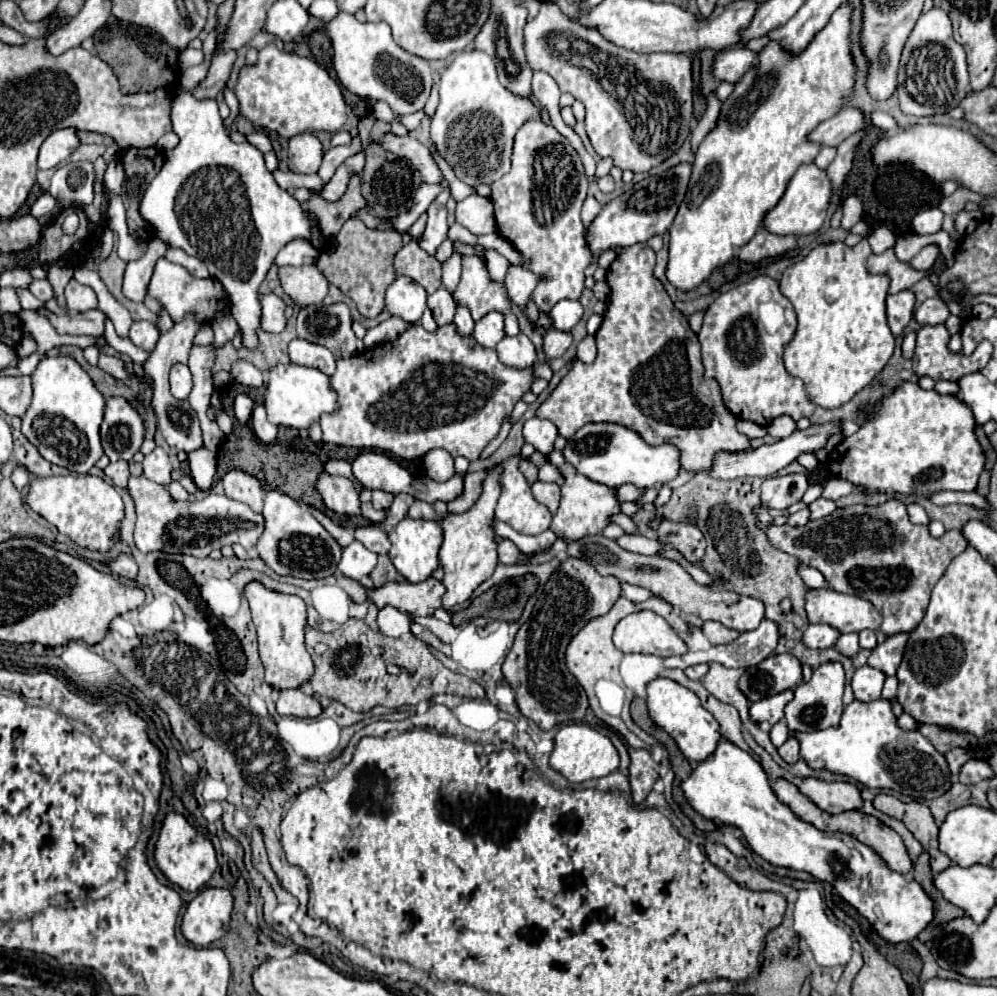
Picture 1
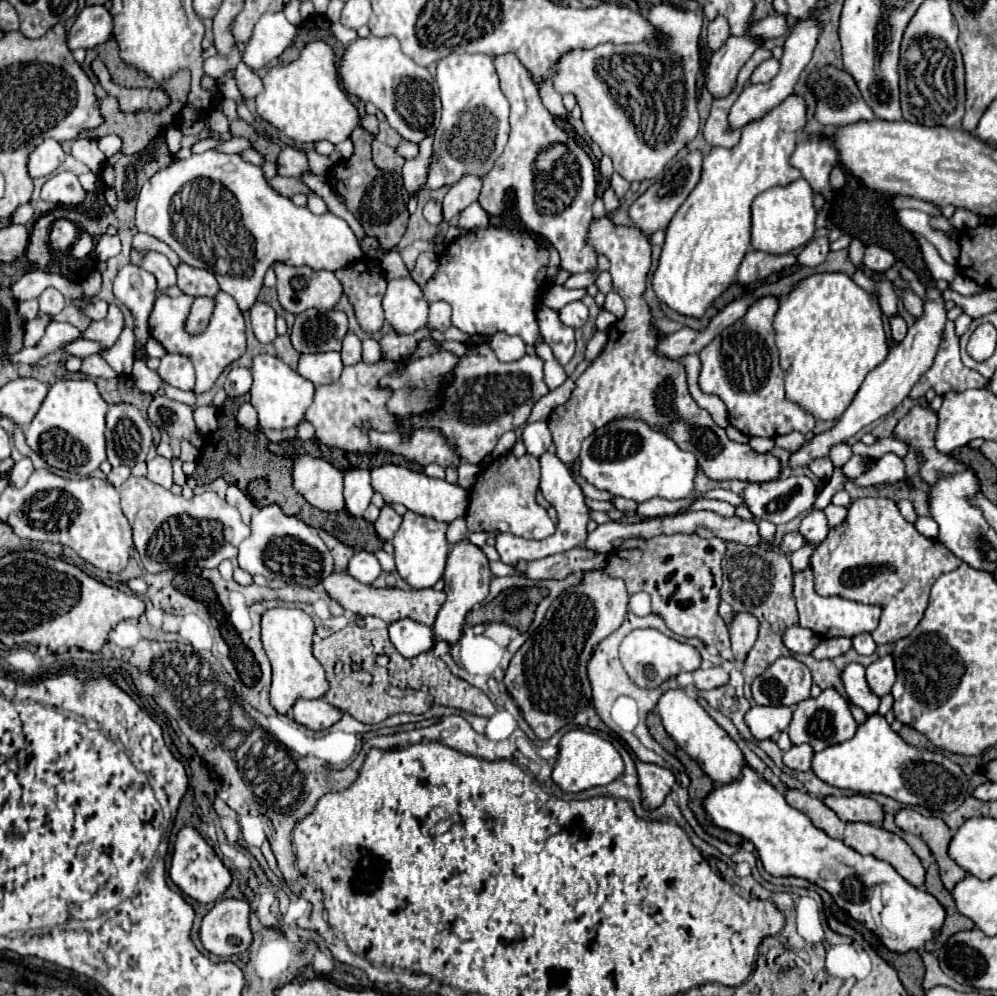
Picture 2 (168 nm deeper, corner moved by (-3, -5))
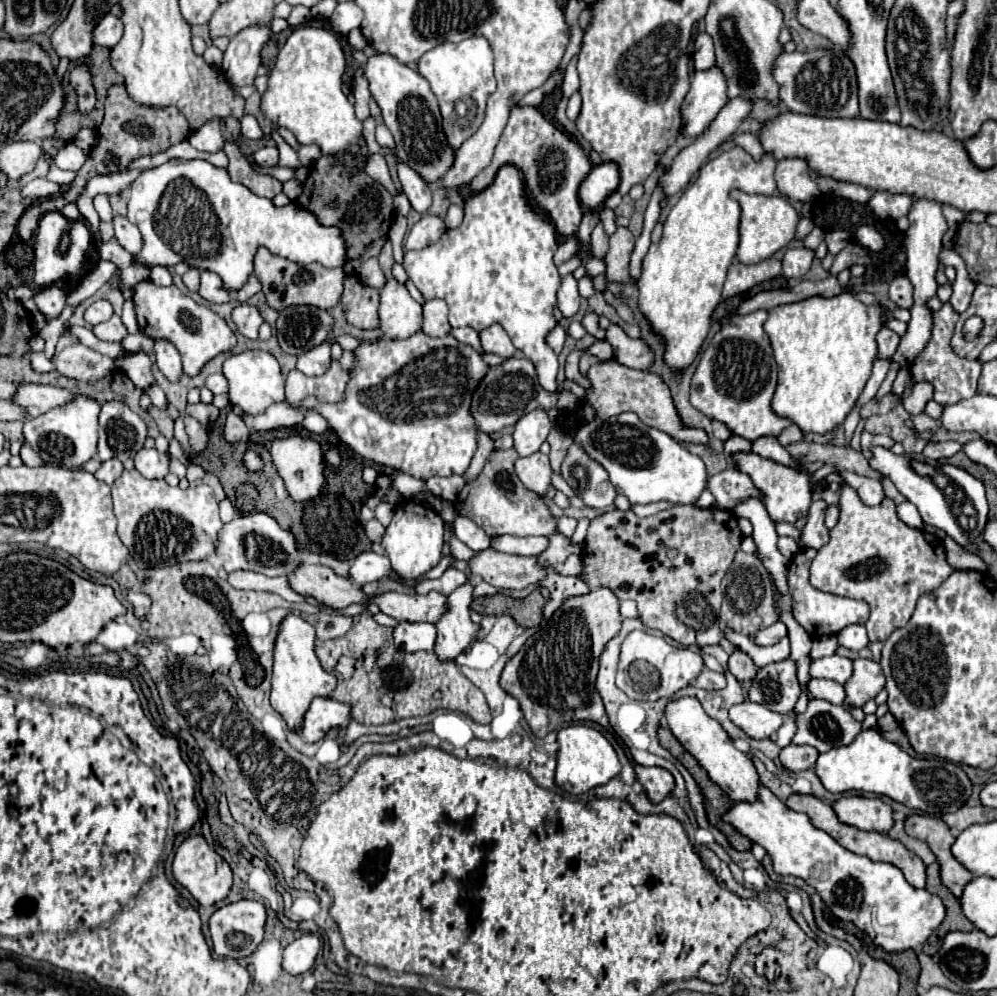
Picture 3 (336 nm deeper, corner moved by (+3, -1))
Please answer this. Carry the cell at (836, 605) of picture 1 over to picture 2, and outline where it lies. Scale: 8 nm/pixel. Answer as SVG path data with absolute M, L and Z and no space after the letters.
M810 565L794 573L794 599L800 615L800 625L812 629L818 637L854 637L858 633L870 633L876 629L880 621L880 607L876 605L864 605L856 601L848 601L842 597L822 597L814 591L814 581L812 581L812 569Z

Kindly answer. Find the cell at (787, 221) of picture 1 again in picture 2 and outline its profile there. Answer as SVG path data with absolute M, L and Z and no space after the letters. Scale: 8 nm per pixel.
M804 179L794 181L786 187L772 187L752 201L752 249L770 255L782 255L804 247L814 237L814 193Z

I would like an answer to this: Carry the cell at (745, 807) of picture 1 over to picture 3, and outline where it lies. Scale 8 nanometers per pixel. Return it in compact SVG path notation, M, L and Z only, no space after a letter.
M760 785L758 787L758 795L752 803L748 801L738 801L732 803L730 809L726 813L722 813L722 819L726 823L730 823L738 833L742 833L744 837L748 837L752 843L762 845L770 859L772 859L772 867L778 875L794 875L804 879L810 887L814 887L820 897L824 899L824 903L830 907L830 911L842 919L842 921L852 921L860 931L868 933L870 939L880 945L884 951L906 951L906 949L914 949L918 945L922 945L934 929L940 927L940 923L944 921L944 905L940 901L938 895L928 893L926 889L916 889L912 887L902 871L890 863L880 863L880 861L870 861L868 857L860 857L848 849L844 849L836 839L832 839L828 833L816 829L808 815L804 813L796 813L792 809L788 809L768 787Z

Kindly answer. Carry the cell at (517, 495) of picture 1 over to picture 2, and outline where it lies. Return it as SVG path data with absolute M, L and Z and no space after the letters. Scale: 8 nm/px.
M512 453L502 455L498 459L494 459L490 465L486 465L482 469L482 473L478 475L474 487L470 489L470 503L468 503L468 511L466 511L466 523L468 523L468 531L498 531L498 533L512 533L524 539L544 539L550 537L554 533L554 523L548 517L546 509L538 505L536 501L536 493L538 493L538 481L540 481L540 463L536 457L526 453L522 457L516 457Z

